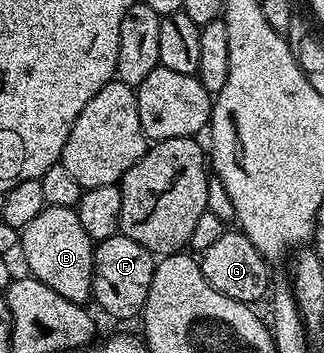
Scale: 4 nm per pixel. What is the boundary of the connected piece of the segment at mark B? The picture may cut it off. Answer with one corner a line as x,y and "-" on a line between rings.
47,205
21,231
18,249
23,250
23,262
27,265
26,273
30,277
41,280
41,284
49,284
49,288
53,288
53,292
60,296
65,296
65,300
80,304
92,301
95,246
89,232
81,228
78,209

